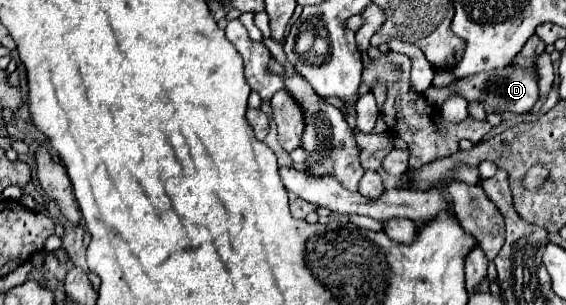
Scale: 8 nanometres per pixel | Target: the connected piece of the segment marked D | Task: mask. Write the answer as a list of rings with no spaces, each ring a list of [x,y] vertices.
[[[505,67],[505,69],[495,69],[495,71],[489,71],[489,73],[477,73],[473,77],[465,77],[465,79],[459,79],[455,81],[455,85],[451,87],[443,87],[443,89],[437,89],[437,87],[429,87],[423,95],[425,99],[435,105],[435,107],[441,107],[441,103],[453,95],[453,93],[459,93],[463,95],[467,101],[481,101],[483,105],[487,105],[487,109],[497,109],[497,111],[511,111],[511,113],[529,113],[533,109],[533,105],[537,103],[539,99],[539,87],[537,87],[537,73],[531,73],[527,69],[517,69],[517,67]]]

